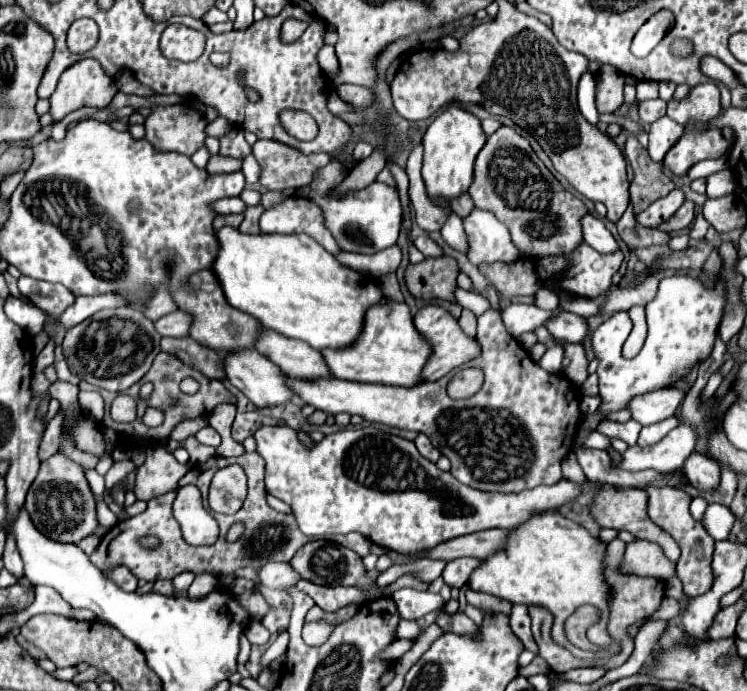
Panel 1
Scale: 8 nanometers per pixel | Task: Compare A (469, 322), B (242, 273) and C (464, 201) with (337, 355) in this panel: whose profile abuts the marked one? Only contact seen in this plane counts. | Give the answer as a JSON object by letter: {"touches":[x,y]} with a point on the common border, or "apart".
{"A":"apart","B":{"touches":[357,333]},"C":"apart"}

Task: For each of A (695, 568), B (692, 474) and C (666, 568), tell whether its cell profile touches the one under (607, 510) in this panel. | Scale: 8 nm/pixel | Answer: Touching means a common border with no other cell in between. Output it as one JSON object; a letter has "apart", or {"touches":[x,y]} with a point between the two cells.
{"A":{"touches":[661,527]},"B":"apart","C":{"touches":[659,548]}}

